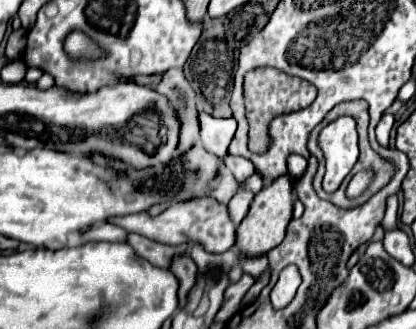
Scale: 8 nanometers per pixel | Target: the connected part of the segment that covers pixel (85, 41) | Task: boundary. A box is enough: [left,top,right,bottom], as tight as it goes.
[64,30,104,60]

